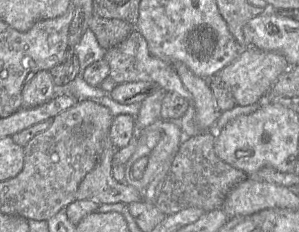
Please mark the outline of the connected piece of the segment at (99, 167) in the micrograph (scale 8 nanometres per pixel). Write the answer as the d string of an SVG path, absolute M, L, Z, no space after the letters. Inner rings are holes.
M108 137L104 140L101 158L94 169L81 181L75 194L77 200L91 200L97 204L124 203L143 200L143 193L133 186L117 182L112 175L115 146Z

